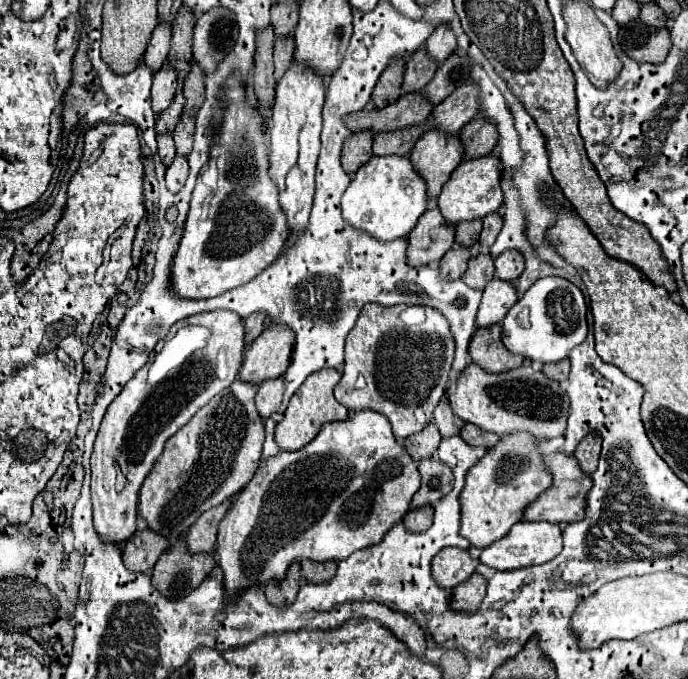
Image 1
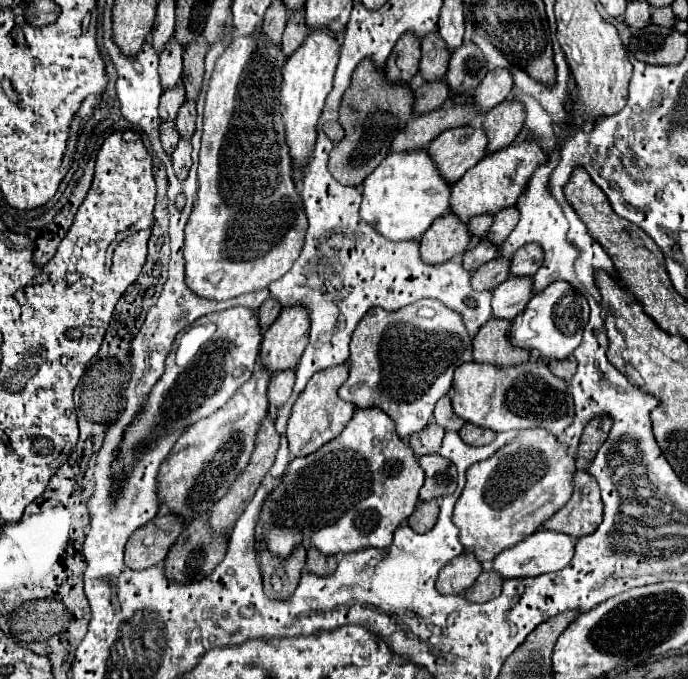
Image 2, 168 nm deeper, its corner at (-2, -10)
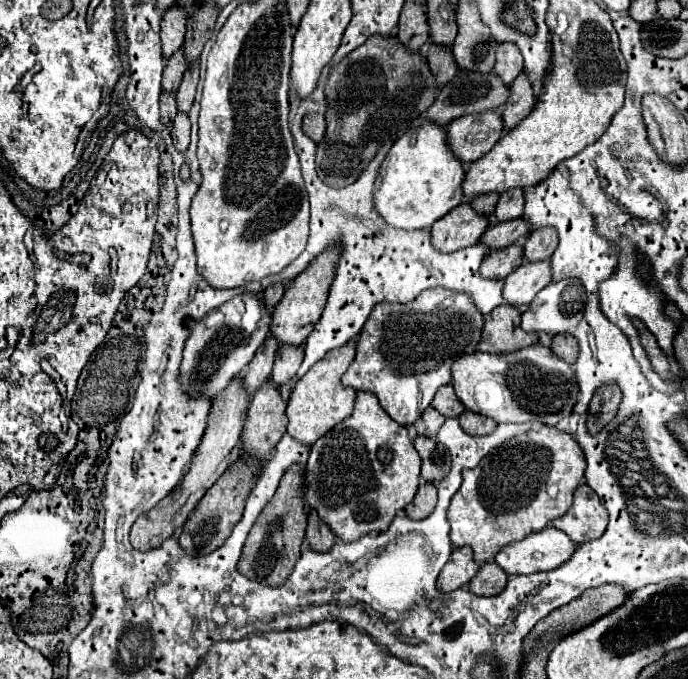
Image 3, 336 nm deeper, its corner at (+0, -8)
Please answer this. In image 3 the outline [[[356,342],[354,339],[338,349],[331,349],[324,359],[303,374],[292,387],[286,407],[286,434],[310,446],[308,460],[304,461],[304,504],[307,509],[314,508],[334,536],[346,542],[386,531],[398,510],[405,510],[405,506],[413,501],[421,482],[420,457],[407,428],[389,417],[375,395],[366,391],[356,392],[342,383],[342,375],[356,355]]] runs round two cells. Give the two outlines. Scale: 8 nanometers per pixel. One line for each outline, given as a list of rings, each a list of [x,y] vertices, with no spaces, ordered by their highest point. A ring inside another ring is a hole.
[[[357,339],[348,341],[338,349],[331,349],[324,359],[318,361],[308,373],[292,387],[287,402],[286,415],[288,425],[286,434],[294,437],[298,442],[313,445],[317,439],[328,433],[334,425],[344,421],[353,411],[356,401],[356,391],[342,383],[342,375],[349,369],[356,355]]]
[[[358,391],[351,415],[310,445],[308,460],[304,461],[304,504],[307,509],[314,508],[317,511],[319,518],[329,525],[334,536],[351,542],[364,535],[386,531],[398,510],[405,510],[405,506],[413,501],[421,482],[421,461],[414,441],[407,432],[407,428],[389,417],[375,395]]]

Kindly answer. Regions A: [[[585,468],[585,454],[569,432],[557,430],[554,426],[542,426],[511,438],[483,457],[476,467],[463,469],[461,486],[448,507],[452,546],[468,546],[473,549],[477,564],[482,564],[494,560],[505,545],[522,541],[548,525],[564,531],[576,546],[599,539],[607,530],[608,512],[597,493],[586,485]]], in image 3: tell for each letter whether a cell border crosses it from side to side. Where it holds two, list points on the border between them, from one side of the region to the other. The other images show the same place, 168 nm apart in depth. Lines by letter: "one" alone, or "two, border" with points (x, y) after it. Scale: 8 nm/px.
A: two, border (584, 483), (573, 492), (573, 500), (567, 510), (556, 517), (550, 524)

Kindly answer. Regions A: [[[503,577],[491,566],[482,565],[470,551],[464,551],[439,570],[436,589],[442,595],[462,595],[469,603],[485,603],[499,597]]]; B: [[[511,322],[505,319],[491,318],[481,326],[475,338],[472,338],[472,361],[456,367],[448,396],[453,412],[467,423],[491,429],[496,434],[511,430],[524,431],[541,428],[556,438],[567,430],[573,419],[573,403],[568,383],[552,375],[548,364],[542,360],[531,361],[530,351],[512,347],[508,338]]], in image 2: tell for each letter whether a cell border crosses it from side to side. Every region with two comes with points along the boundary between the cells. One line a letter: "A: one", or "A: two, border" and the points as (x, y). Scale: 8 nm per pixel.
A: two, border (485, 566), (475, 580), (463, 594)
B: two, border (528, 360), (515, 366), (506, 367), (497, 367), (489, 362), (472, 361)

